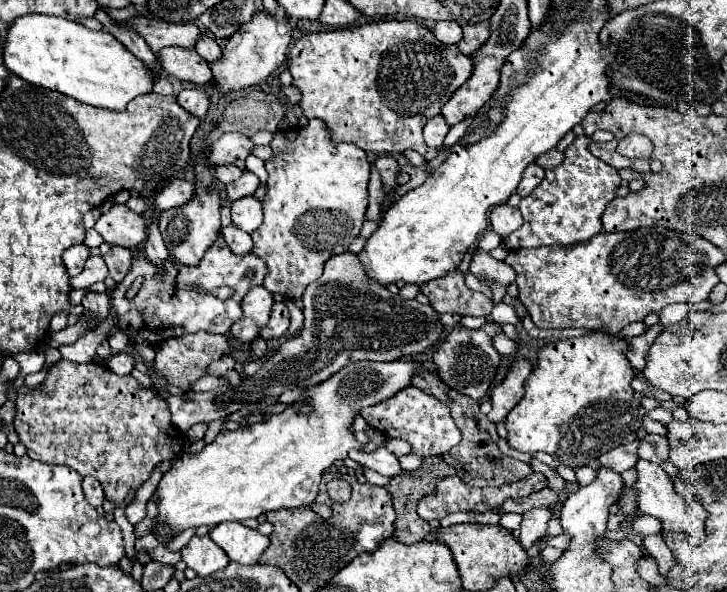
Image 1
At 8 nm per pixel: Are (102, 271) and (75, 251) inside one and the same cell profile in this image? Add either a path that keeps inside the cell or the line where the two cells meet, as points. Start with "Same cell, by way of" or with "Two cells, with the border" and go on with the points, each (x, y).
Two cells, with the border (70, 278), (77, 276), (78, 274), (80, 274), (80, 272), (82, 272), (86, 260), (88, 260), (88, 258), (91, 256)

